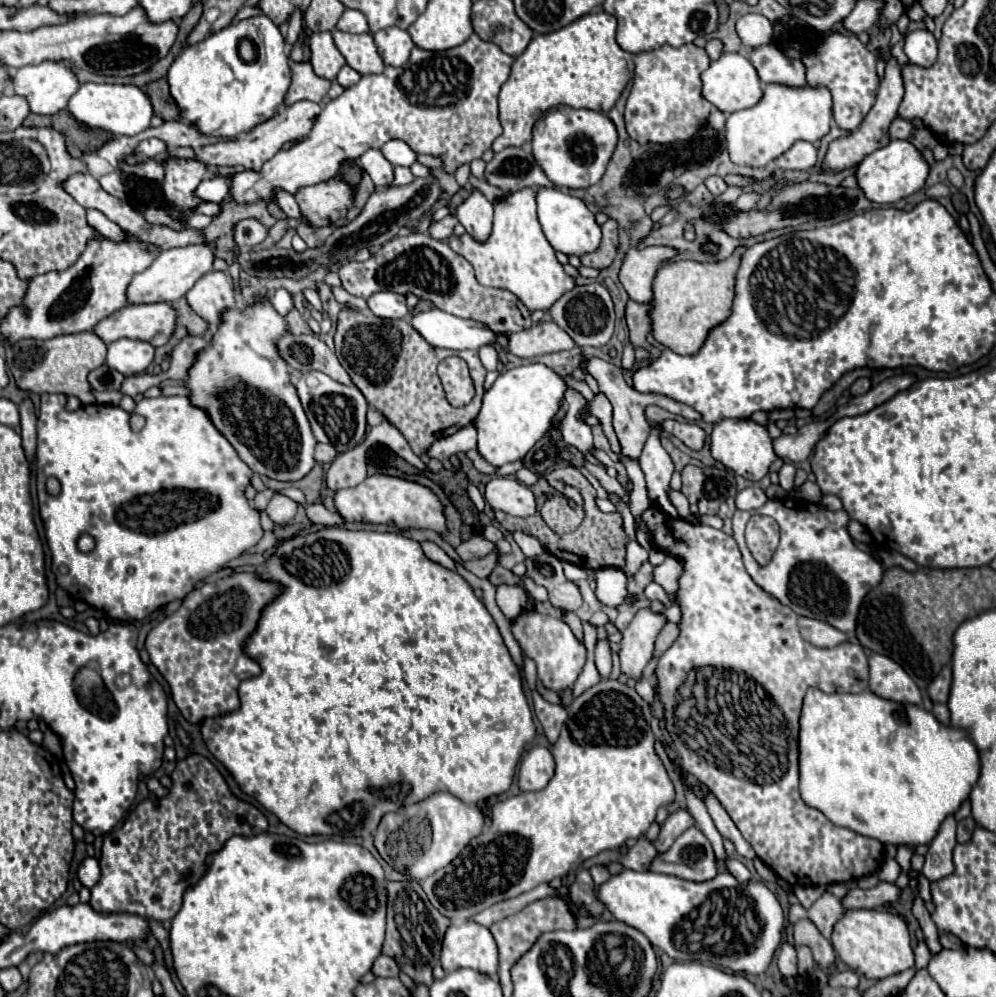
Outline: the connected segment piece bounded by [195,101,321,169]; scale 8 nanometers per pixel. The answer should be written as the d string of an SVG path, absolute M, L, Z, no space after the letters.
M297 101L291 107L281 109L277 115L273 115L271 119L255 125L251 131L237 135L237 139L231 141L221 141L215 145L207 145L203 149L199 149L195 153L195 159L207 163L207 165L217 165L217 167L233 167L233 165L243 165L247 169L259 169L259 165L263 165L267 159L271 159L287 141L295 141L301 137L307 137L311 127L315 125L317 115L321 113L321 105L313 103L313 101Z

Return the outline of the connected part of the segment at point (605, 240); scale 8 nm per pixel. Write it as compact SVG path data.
M603 229L603 237L601 237L601 245L597 247L597 251L593 253L585 253L581 255L581 265L585 267L595 267L595 269L603 269L609 267L611 261L615 259L617 253L617 229Z

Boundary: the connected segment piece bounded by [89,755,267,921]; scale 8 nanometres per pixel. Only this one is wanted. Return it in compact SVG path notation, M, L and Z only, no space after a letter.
M201 755L177 763L173 785L159 805L151 799L131 811L125 825L103 841L101 879L91 889L89 905L97 913L131 913L167 921L181 909L183 893L203 877L205 859L219 851L233 835L251 837L267 831L263 813L237 799L215 765Z

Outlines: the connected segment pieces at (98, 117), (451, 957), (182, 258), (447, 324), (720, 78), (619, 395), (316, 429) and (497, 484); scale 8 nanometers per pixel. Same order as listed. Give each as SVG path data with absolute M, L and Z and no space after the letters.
M83 83L79 91L71 97L69 107L77 121L87 127L99 127L115 135L137 135L151 125L153 105L149 95L137 85Z
M475 921L449 925L443 937L441 965L445 971L469 967L497 979L497 945L491 931Z
M199 243L199 245L185 245L185 247L171 247L157 255L157 259L145 271L137 273L127 289L129 303L157 303L157 301L175 301L195 285L195 281L213 269L215 261L215 245L213 243Z
M437 307L421 313L411 313L411 325L433 347L445 349L479 349L481 345L499 343L507 347L507 337L479 325L471 319L461 319Z
M723 53L719 61L713 61L709 65L709 69L703 73L701 79L703 79L703 97L707 97L707 101L711 101L723 113L753 107L763 97L759 75L753 63L741 53Z
M587 357L587 359L585 359L585 371L597 381L599 391L611 401L611 405L613 405L613 427L615 427L615 433L617 433L617 437L619 437L619 443L621 443L621 447L623 447L623 453L629 455L629 457L633 457L633 459L639 459L639 453L641 453L641 449L643 449L643 441L647 441L647 437L649 437L649 423L647 423L647 419L645 419L645 407L647 407L651 401L657 401L657 403L653 403L653 405L663 407L663 409L667 409L667 411L671 411L671 413L675 413L675 415L681 415L681 417L685 417L687 421L701 421L701 415L699 415L693 407L689 407L689 405L677 403L677 401L673 401L673 399L671 399L671 401L663 401L663 399L667 399L667 397L663 397L663 395L653 395L653 393L639 393L639 391L635 391L631 385L627 385L621 367L609 363L609 361L603 361L603 359L599 359L599 357Z
M309 371L297 383L297 391L317 441L329 441L337 453L353 449L363 441L367 429L367 399L355 385L343 385L325 373Z
M491 477L485 485L485 501L489 501L493 509L515 517L529 517L537 513L533 493L515 477Z

